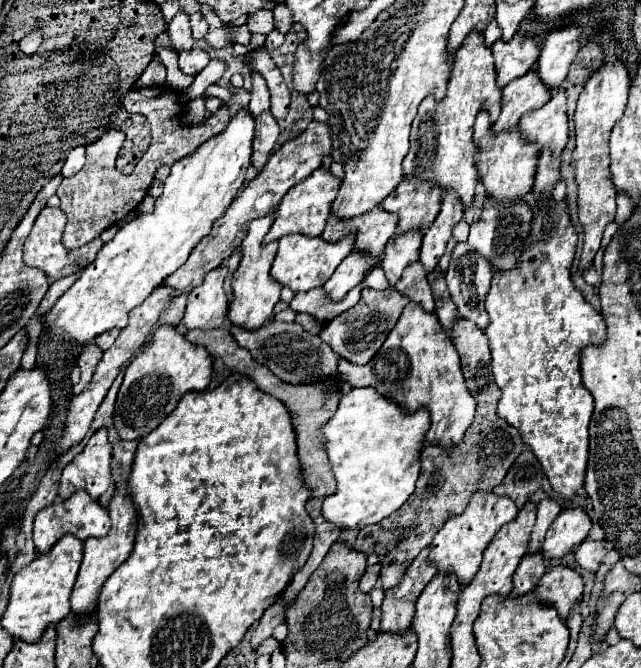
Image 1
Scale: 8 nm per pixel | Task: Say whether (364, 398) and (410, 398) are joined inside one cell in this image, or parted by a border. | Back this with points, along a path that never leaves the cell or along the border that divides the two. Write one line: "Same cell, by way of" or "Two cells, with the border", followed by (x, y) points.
Two cells, with the border (350, 388), (364, 388), (367, 386), (376, 388), (378, 393), (385, 395), (388, 399), (396, 400), (409, 412), (417, 411), (419, 408), (428, 408)

